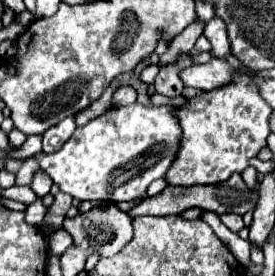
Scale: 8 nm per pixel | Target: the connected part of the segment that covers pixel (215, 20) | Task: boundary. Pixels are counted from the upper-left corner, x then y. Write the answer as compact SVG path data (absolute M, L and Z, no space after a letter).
M212 17L210 23L206 25L204 29L204 35L208 37L208 41L212 43L212 51L214 51L214 57L220 57L220 59L226 59L228 51L230 51L230 45L228 45L228 33L224 29L224 21L220 21L220 17Z

